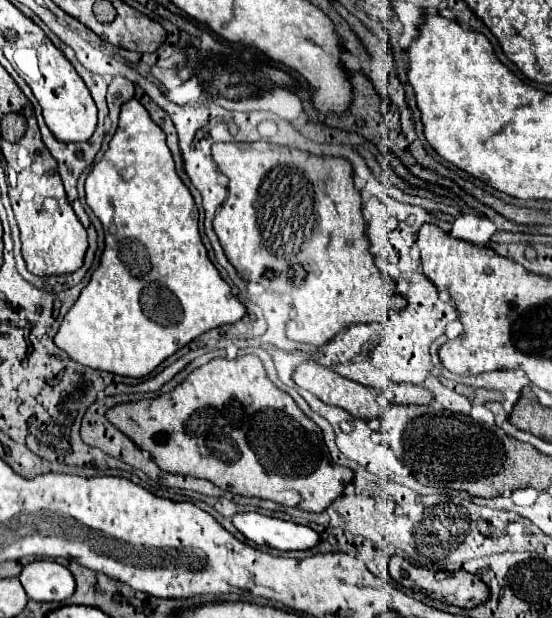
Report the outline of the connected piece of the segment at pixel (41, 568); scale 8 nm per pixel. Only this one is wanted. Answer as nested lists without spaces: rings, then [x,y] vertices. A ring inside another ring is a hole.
[[[31,562],[19,576],[27,596],[37,602],[65,602],[75,592],[73,574],[57,562]]]

